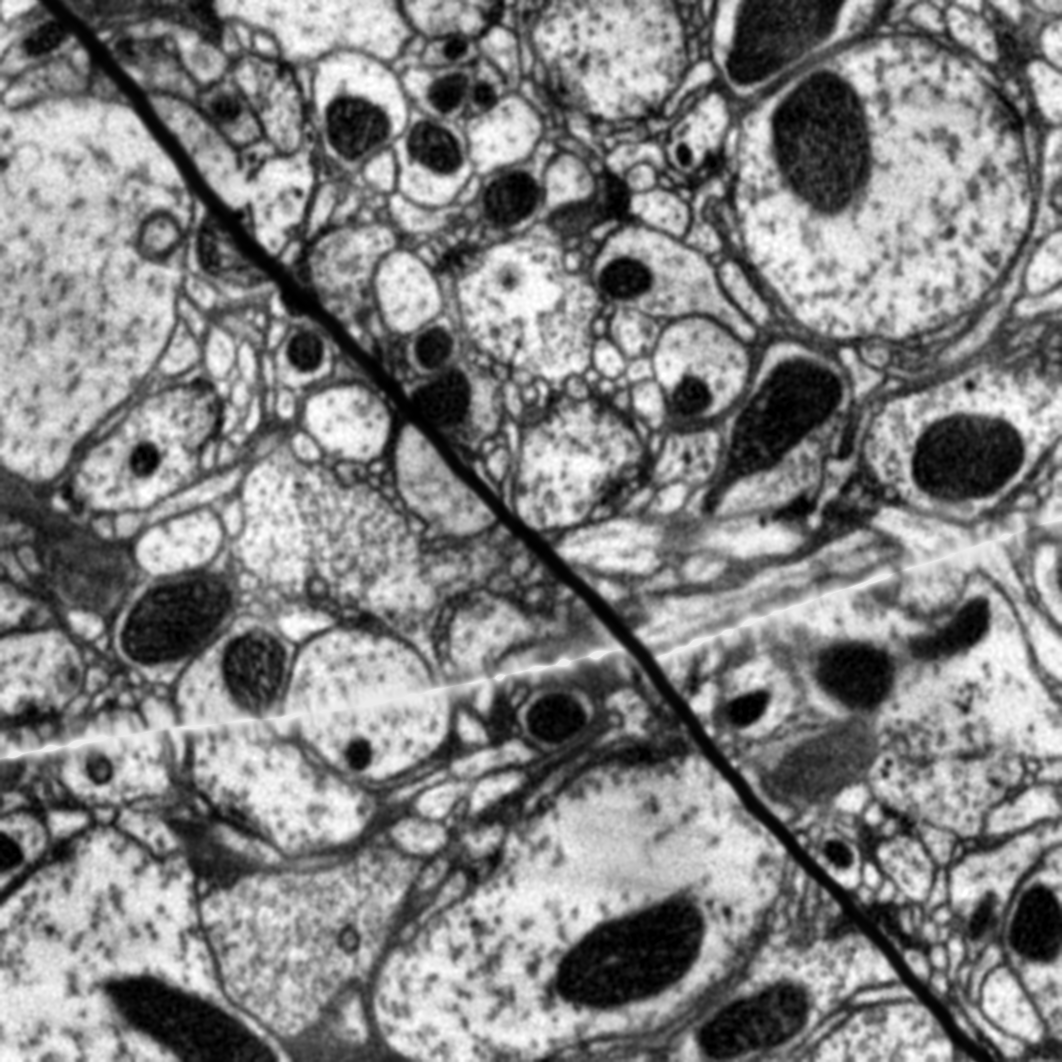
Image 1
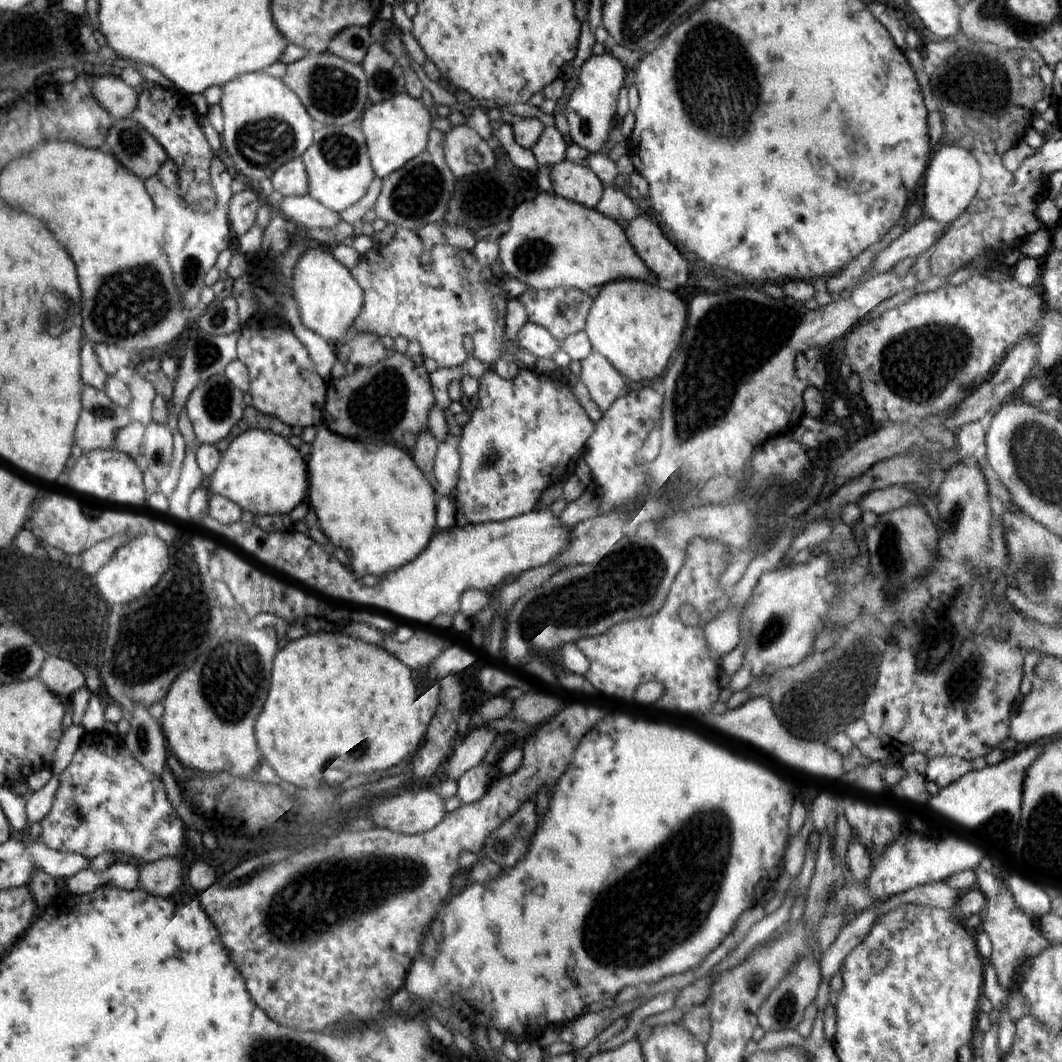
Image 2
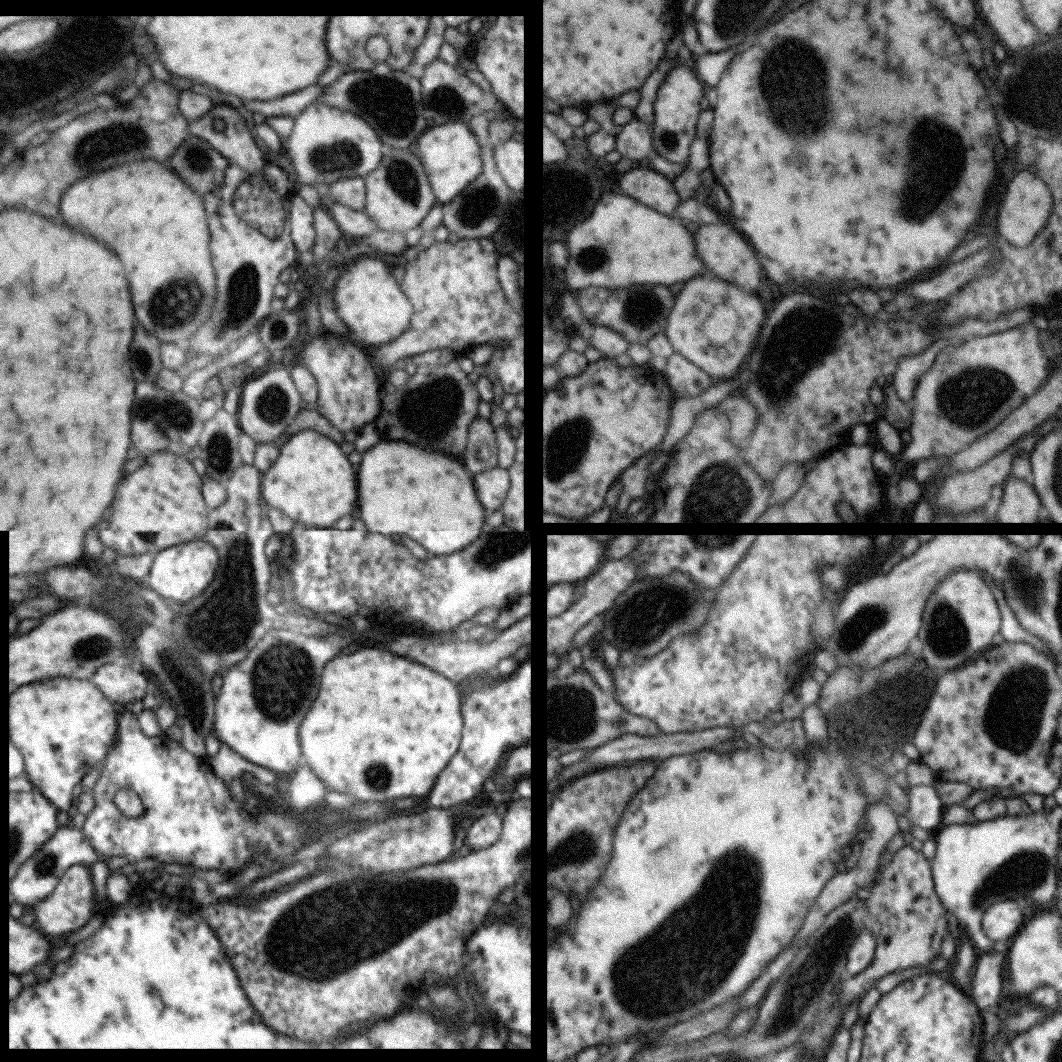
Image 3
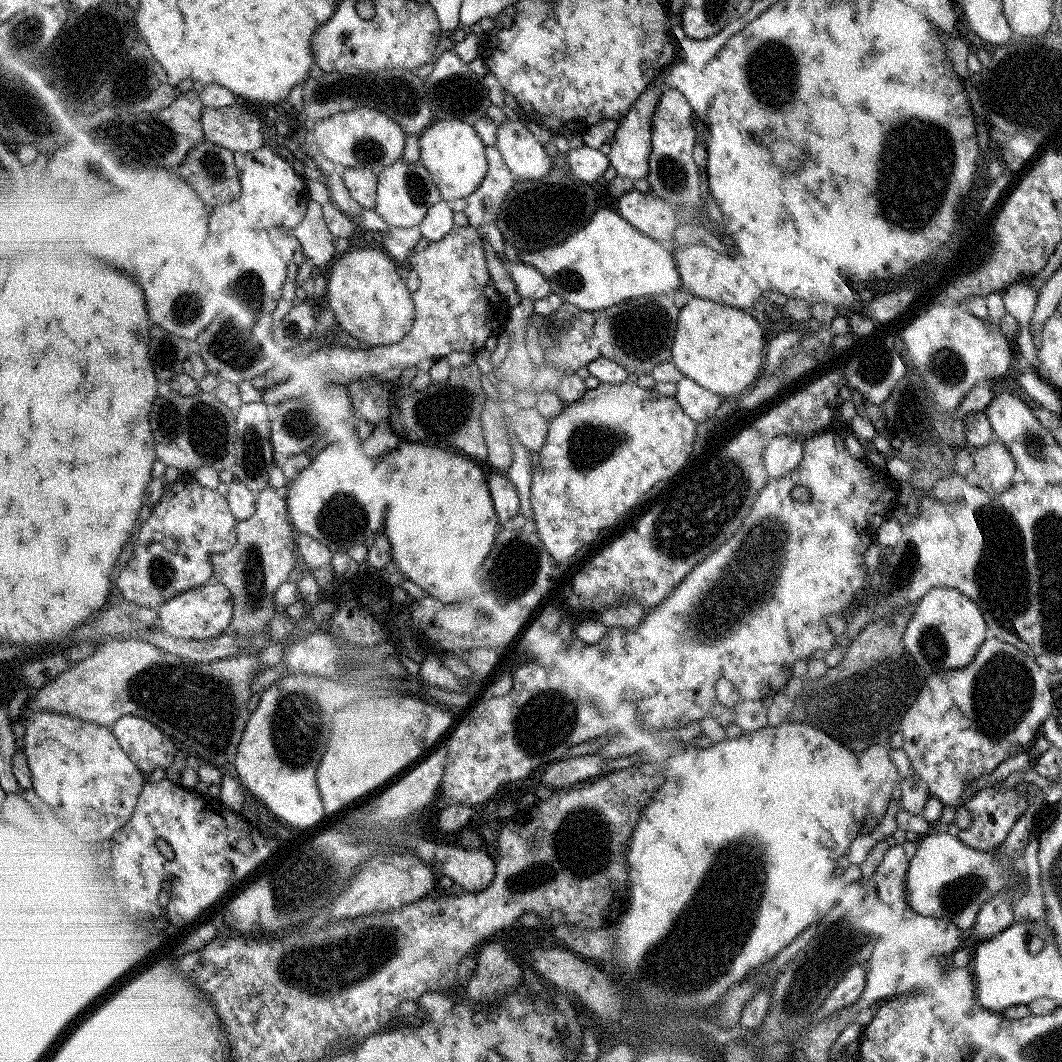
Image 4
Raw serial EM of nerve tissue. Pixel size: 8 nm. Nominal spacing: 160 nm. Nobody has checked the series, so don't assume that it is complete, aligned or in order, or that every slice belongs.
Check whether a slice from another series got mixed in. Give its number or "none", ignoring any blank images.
none

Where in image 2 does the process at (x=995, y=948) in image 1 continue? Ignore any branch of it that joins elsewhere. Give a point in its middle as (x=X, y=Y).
(x=1027, y=895)

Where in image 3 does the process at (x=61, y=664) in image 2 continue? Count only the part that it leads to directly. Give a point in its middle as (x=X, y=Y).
(x=121, y=685)

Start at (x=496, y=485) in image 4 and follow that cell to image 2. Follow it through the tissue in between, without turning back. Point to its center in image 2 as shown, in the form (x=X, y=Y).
(x=446, y=467)

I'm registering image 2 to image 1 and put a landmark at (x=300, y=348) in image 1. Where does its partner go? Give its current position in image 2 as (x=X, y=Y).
(x=209, y=400)

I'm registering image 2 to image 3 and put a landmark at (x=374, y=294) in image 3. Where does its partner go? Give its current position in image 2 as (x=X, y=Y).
(x=315, y=283)

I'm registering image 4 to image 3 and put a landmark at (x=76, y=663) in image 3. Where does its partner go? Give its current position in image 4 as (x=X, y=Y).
(x=90, y=705)

